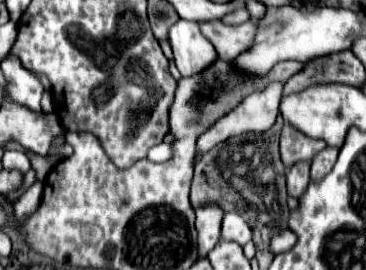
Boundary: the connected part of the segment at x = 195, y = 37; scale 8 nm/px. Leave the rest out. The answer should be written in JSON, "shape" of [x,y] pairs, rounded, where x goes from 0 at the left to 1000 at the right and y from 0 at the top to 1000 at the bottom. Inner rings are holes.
{"shape":[[[484,78],[462,107],[462,159],[473,174],[478,241],[500,285],[549,270],[577,219],[593,219],[587,174],[549,130],[538,85]]]}

